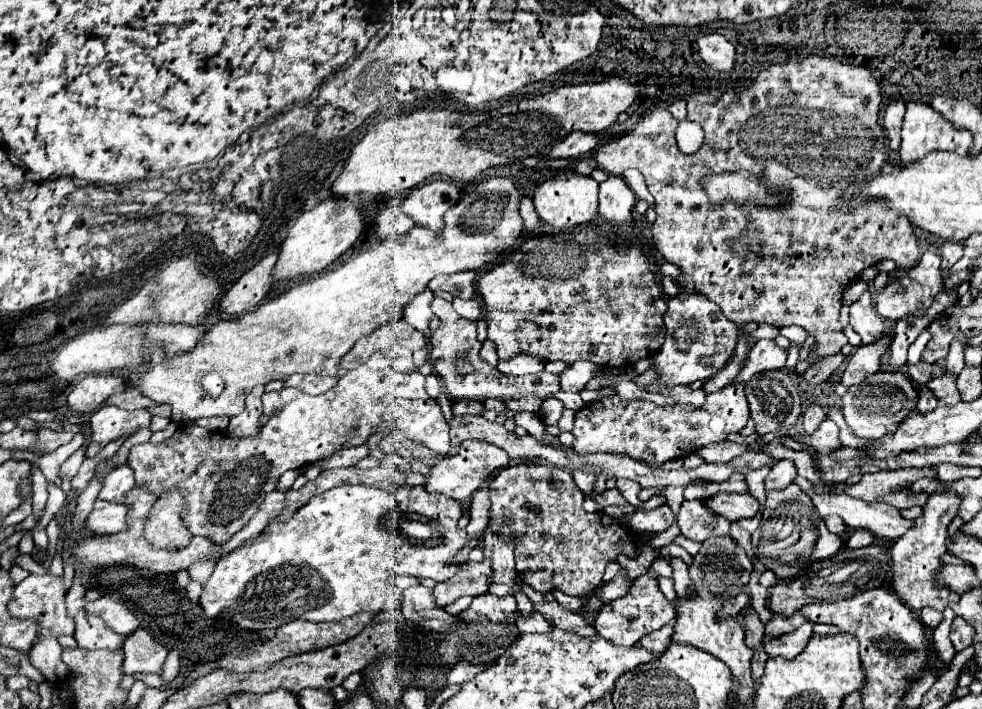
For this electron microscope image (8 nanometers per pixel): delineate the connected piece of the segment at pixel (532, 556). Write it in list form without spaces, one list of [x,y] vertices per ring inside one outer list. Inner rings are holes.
[[[526,460],[515,467],[509,467],[507,471],[499,473],[493,483],[491,483],[491,525],[495,529],[499,529],[501,533],[513,535],[513,539],[517,541],[515,547],[515,563],[517,569],[521,571],[521,577],[527,585],[531,585],[535,591],[549,591],[549,589],[561,589],[567,595],[575,595],[575,597],[583,597],[589,595],[603,577],[605,565],[609,561],[615,561],[621,553],[627,557],[635,557],[635,543],[637,543],[637,535],[633,531],[629,531],[629,527],[623,527],[623,523],[619,519],[611,519],[607,517],[607,523],[603,523],[603,515],[595,513],[585,513],[583,511],[583,497],[581,491],[577,489],[573,477],[561,469],[557,481],[553,481],[554,473],[548,464],[537,464],[539,461]],[[601,541],[601,561],[589,561],[589,557],[593,555],[593,547],[599,545]]]

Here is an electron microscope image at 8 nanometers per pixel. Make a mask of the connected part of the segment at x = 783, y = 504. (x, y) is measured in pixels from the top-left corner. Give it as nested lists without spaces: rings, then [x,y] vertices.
[[[791,483],[785,489],[779,491],[767,491],[767,501],[765,501],[765,509],[763,509],[763,523],[757,527],[757,531],[753,533],[753,551],[755,555],[761,559],[761,563],[771,569],[777,577],[787,579],[793,577],[795,573],[799,573],[799,569],[807,569],[807,565],[833,557],[839,549],[841,549],[843,541],[839,535],[833,535],[825,521],[815,513],[815,505],[811,503],[809,495],[801,491],[801,487],[797,483]]]

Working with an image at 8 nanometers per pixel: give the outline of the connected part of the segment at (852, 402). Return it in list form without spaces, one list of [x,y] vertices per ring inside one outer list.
[[[873,373],[871,377],[867,377],[867,381],[849,387],[847,393],[843,395],[843,417],[849,425],[849,429],[853,431],[855,437],[863,437],[863,439],[875,439],[875,437],[883,437],[883,433],[889,433],[891,429],[895,429],[895,425],[917,405],[917,387],[907,381],[901,373]]]

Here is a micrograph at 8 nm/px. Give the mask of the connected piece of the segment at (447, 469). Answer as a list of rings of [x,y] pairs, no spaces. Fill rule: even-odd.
[[[467,439],[459,445],[455,455],[441,457],[431,467],[425,487],[429,493],[439,493],[455,501],[467,501],[483,485],[483,479],[491,473],[491,469],[501,469],[507,465],[507,461],[509,461],[507,453],[503,453],[499,447],[485,441],[477,441],[477,439]]]

